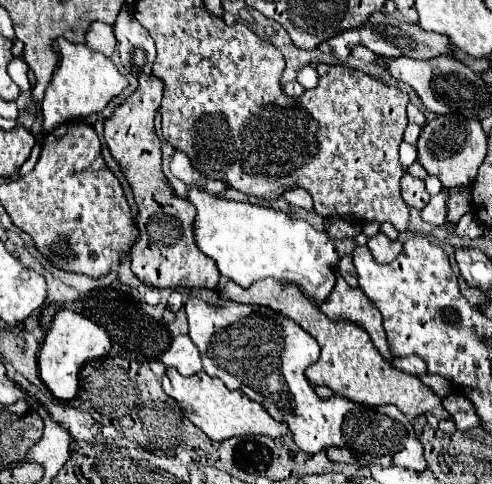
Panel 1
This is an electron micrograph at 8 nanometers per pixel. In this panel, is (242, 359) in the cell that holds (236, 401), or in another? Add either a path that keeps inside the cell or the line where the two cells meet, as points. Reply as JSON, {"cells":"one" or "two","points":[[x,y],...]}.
{"cells":"two","points":[[203,371],[208,376],[222,380],[230,390],[243,392],[252,400],[262,404],[272,418],[287,424],[289,433]]}

